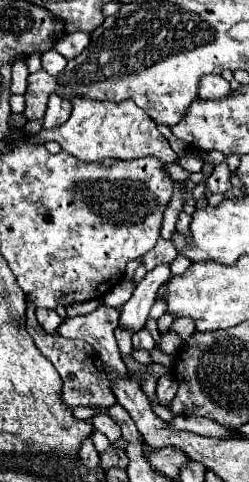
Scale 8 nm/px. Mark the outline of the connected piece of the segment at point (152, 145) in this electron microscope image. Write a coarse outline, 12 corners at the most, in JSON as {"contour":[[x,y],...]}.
{"contour":[[133,100],[71,102],[69,120],[29,143],[57,141],[83,162],[153,156],[190,173]]}

